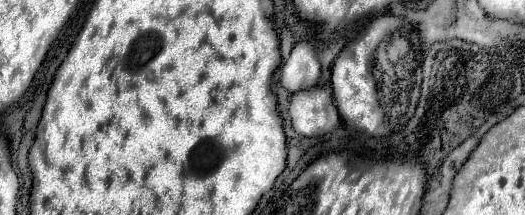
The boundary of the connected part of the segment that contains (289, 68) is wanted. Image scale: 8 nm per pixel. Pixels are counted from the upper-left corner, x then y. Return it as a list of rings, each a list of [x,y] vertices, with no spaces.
[[[298,41],[282,67],[280,85],[290,93],[310,89],[320,79],[320,61],[308,41]]]

